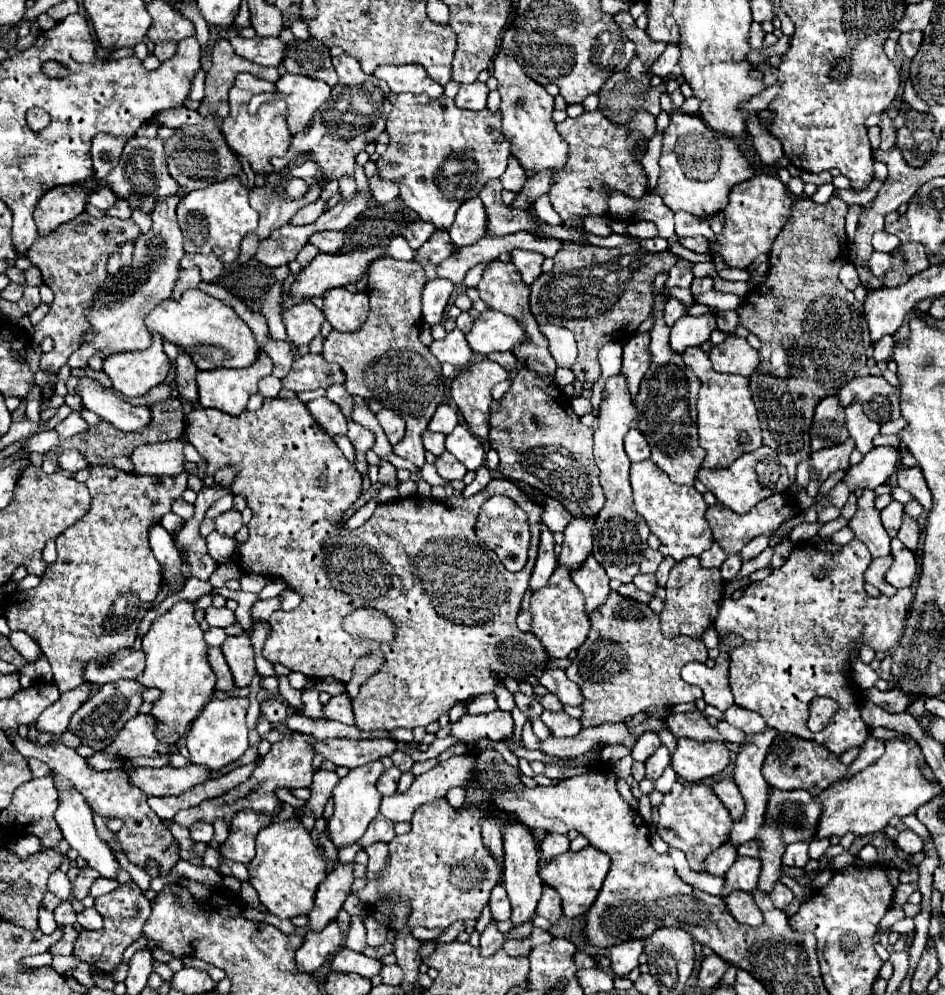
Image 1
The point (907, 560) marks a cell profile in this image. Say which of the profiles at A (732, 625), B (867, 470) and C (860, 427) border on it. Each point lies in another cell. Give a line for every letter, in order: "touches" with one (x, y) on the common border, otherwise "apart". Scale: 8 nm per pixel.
A: touches (905, 587)
B: apart
C: apart

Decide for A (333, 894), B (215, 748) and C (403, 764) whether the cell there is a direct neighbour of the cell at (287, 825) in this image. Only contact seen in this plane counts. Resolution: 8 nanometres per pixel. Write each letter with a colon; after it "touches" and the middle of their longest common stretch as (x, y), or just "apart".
A: touches (315, 894)
B: apart
C: apart

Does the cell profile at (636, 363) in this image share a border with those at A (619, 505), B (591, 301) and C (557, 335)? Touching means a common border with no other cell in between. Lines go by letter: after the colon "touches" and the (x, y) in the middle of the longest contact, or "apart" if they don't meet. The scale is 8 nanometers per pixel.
A: touches (628, 384)
B: touches (631, 337)
C: apart

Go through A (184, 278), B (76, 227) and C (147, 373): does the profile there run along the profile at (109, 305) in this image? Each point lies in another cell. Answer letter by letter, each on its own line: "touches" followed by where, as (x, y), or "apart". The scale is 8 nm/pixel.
A: touches (174, 282)
B: touches (87, 320)
C: touches (131, 350)

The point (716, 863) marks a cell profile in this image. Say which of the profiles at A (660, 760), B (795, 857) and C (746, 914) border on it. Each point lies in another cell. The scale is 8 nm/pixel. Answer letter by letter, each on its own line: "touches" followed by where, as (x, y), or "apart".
A: apart
B: apart
C: apart

